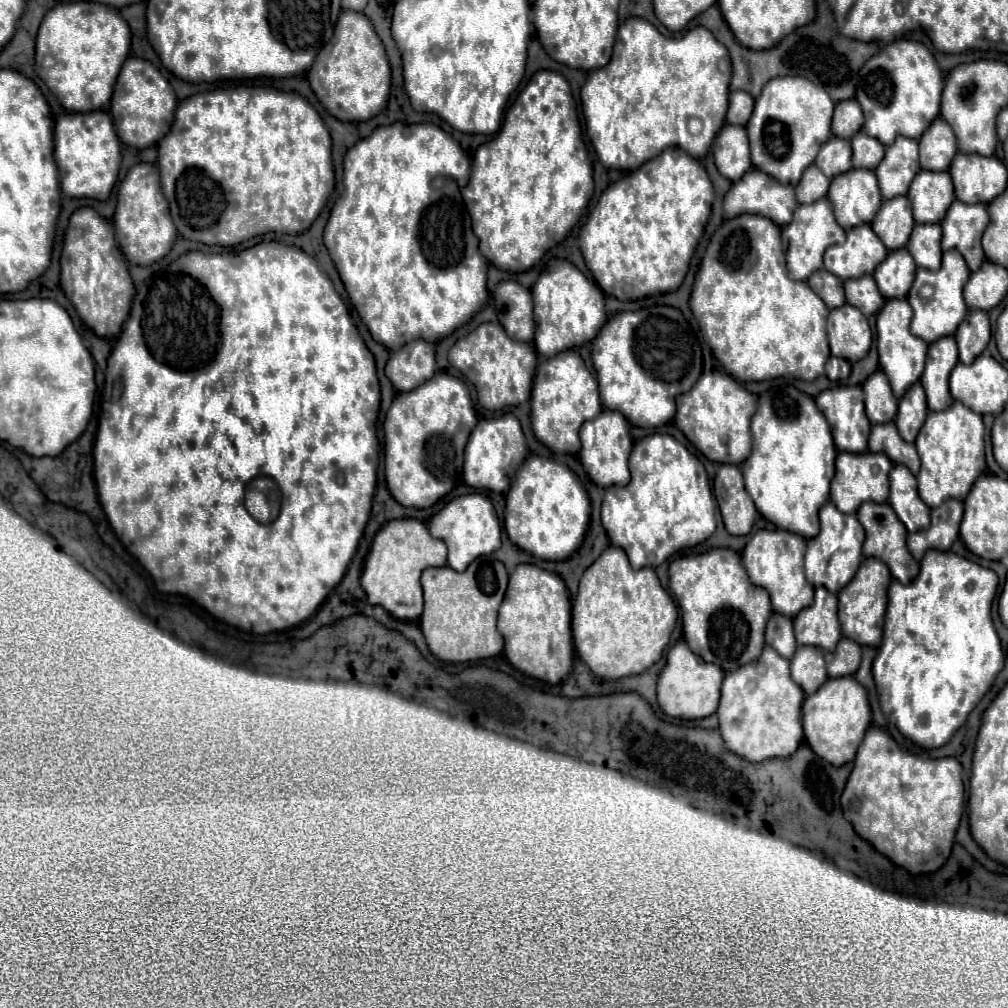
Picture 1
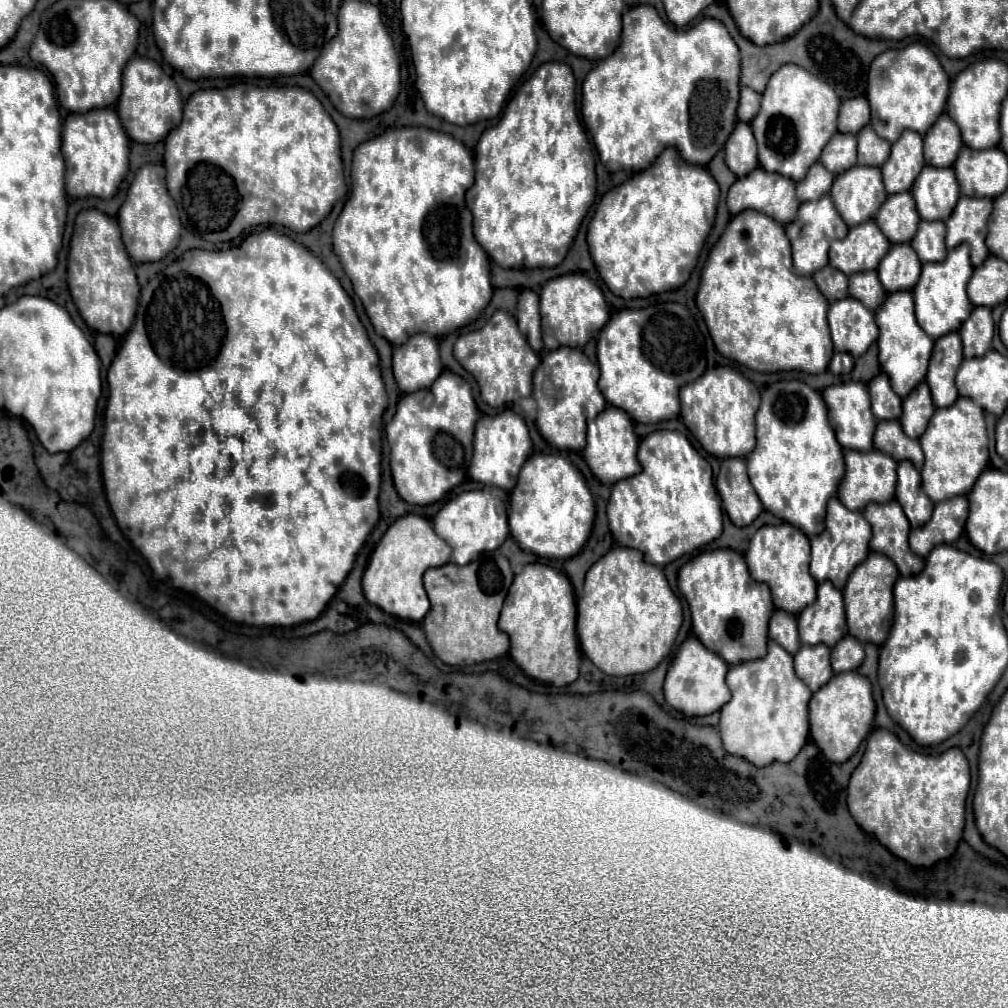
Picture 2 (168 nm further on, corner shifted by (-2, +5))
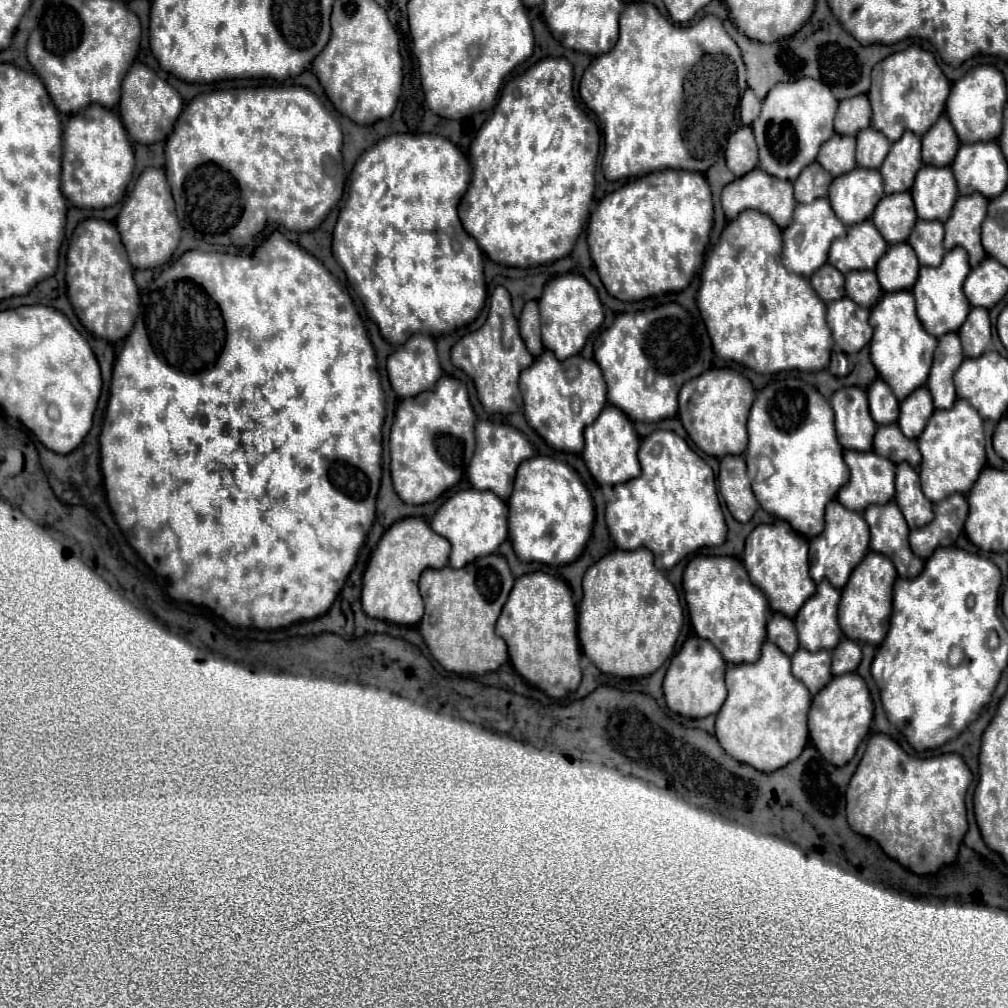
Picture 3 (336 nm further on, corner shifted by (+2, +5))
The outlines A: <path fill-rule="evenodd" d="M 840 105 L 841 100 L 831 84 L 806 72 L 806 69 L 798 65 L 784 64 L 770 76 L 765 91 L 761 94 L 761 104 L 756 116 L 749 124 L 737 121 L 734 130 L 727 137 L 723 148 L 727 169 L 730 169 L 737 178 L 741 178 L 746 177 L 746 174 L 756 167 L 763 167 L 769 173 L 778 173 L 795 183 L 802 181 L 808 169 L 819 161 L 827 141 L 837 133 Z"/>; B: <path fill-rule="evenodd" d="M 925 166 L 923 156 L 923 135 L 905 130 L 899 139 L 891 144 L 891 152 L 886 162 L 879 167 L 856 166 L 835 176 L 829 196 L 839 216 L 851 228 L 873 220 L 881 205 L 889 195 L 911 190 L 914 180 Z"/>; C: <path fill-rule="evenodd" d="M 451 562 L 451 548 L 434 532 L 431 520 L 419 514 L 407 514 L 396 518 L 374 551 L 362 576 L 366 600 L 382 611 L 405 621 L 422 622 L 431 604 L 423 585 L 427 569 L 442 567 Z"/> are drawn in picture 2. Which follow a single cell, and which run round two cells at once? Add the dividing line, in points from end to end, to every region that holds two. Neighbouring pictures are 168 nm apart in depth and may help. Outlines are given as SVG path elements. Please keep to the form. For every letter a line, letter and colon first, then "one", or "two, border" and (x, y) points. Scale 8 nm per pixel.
A: two, border (749, 123), (756, 142), (756, 155), (759, 166)
B: two, border (881, 168), (883, 187), (889, 194)
C: one

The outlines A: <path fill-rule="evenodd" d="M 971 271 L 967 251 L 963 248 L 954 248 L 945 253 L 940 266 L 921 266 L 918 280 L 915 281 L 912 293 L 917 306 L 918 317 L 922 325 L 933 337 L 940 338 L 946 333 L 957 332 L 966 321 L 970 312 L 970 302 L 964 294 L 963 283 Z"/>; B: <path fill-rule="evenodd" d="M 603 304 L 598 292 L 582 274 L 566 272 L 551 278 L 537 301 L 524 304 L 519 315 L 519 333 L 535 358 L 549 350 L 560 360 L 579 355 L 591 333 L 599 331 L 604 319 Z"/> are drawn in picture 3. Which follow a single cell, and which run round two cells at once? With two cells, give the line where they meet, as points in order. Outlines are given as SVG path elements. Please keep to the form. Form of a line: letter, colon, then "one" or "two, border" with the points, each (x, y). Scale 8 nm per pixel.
A: one
B: two, border (537, 301), (540, 317), (540, 338), (545, 349)

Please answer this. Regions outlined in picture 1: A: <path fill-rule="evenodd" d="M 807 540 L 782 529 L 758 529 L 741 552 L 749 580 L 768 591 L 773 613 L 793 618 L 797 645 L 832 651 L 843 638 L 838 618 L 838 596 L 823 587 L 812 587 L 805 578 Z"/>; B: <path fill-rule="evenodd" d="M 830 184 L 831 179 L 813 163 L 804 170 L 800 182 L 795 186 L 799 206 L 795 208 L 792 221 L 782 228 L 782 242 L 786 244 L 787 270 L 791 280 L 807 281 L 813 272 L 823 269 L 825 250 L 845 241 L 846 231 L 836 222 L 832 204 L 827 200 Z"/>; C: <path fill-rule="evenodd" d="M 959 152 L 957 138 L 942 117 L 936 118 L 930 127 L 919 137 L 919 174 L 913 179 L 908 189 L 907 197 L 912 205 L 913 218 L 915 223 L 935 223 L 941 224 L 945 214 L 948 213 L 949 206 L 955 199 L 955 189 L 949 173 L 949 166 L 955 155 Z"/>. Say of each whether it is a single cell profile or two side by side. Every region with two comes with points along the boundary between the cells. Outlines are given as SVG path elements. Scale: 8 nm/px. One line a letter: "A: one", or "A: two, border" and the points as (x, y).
A: two, border (815, 587), (812, 601), (793, 619)
B: two, border (826, 197), (820, 197), (815, 201), (799, 204)
C: two, border (921, 169), (935, 170), (948, 171)

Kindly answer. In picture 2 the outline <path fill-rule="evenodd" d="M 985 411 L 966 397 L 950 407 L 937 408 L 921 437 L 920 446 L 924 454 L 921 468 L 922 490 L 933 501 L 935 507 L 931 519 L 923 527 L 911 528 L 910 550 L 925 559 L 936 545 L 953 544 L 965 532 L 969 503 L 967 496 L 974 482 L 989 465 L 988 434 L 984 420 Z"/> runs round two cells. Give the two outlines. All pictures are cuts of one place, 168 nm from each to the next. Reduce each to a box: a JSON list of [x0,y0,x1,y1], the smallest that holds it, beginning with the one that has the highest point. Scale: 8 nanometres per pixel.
[[920,397,989,503],[910,496,967,559]]

